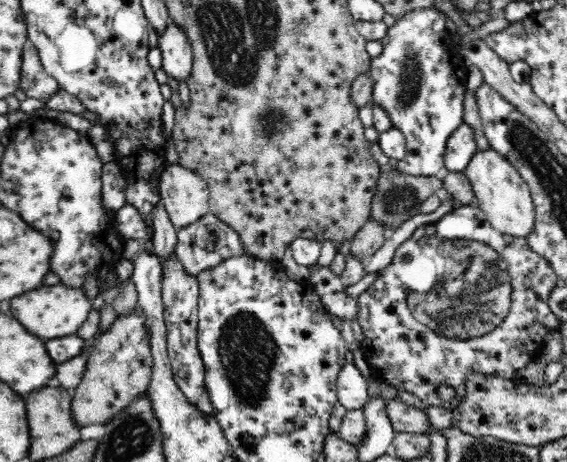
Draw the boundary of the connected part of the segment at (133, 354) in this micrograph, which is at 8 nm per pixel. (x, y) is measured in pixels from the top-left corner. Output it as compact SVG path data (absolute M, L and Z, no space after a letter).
M136 306L121 315L109 330L87 341L87 365L71 401L71 417L79 428L107 425L117 413L143 396L149 388L154 361L146 318Z

